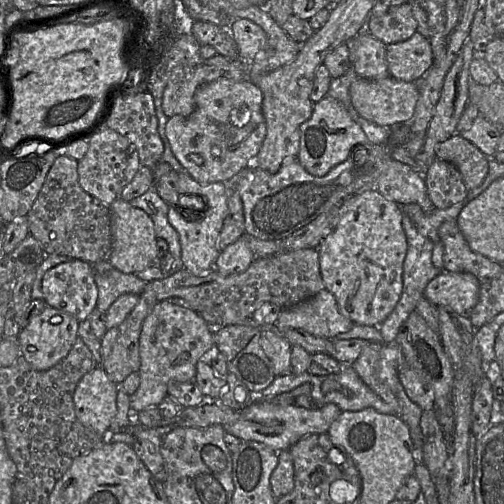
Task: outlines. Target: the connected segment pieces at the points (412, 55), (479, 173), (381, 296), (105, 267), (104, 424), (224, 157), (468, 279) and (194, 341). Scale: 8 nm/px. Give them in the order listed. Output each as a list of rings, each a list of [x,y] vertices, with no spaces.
[[[417,32],[404,42],[386,45],[386,59],[390,75],[404,82],[423,78],[434,62],[429,40]]]
[[[459,134],[450,136],[435,149],[437,158],[454,164],[467,191],[479,187],[488,174],[488,158],[478,147]]]
[[[375,188],[346,198],[337,226],[321,242],[318,253],[325,288],[334,295],[341,314],[355,325],[380,327],[402,293],[407,239],[401,206]]]
[[[107,261],[93,264],[95,281],[98,288],[97,308],[107,312],[116,299],[127,293],[141,295],[148,282],[135,274],[125,274]]]
[[[97,366],[78,382],[73,395],[77,419],[91,431],[104,434],[117,413],[117,385]]]
[[[219,79],[202,85],[194,98],[195,109],[191,115],[175,115],[167,121],[165,132],[172,152],[197,182],[226,182],[246,168],[252,158],[256,158],[266,137],[266,122],[262,111],[263,93],[250,80]]]
[[[441,271],[425,288],[424,297],[437,308],[449,307],[458,315],[468,315],[479,301],[480,287],[471,273]]]
[[[161,300],[154,306],[142,324],[139,339],[141,383],[130,396],[133,413],[158,406],[168,395],[170,381],[194,381],[198,361],[216,351],[213,327],[197,312],[175,304],[170,300]]]

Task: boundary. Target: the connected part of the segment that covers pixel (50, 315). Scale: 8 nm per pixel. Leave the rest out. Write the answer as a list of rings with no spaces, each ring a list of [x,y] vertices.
[[[46,306],[41,314],[21,329],[18,336],[21,353],[35,370],[48,370],[68,355],[78,337],[78,327],[79,321],[73,315]]]

